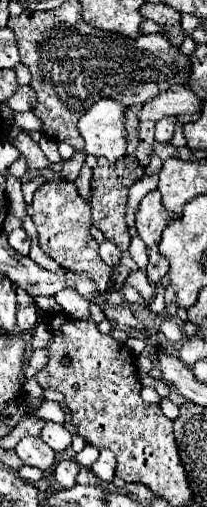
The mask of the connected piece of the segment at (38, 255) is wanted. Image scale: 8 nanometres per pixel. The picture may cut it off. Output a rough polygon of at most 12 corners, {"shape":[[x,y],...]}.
{"shape":[[36,241],[28,257],[48,271],[62,273],[62,267],[54,263]]}

